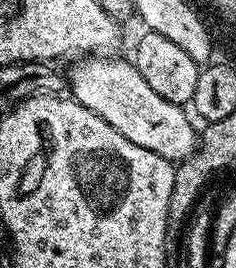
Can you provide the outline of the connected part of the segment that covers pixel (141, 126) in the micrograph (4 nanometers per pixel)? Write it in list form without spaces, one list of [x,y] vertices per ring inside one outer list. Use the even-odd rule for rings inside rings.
[[[90,55],[70,65],[73,66],[69,69],[68,92],[73,100],[87,107],[87,111],[95,111],[99,119],[107,119],[107,123],[111,123],[119,135],[131,139],[131,143],[139,143],[139,147],[147,147],[147,151],[155,151],[155,155],[174,163],[184,161],[197,148],[199,137],[195,129],[193,133],[190,114],[182,106],[151,91],[147,79],[139,75],[132,60],[120,61],[117,55]]]

